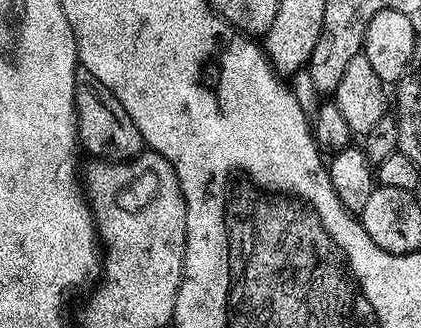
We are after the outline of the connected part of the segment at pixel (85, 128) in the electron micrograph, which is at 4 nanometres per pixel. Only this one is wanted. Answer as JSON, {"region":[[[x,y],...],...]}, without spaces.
{"region":[[[82,66],[75,70],[75,122],[77,125],[77,140],[80,145],[83,144],[92,152],[93,155],[109,162],[122,162],[131,160],[144,151],[143,135],[141,130],[125,114],[125,106],[117,102],[113,90],[105,86],[89,70]]]}

